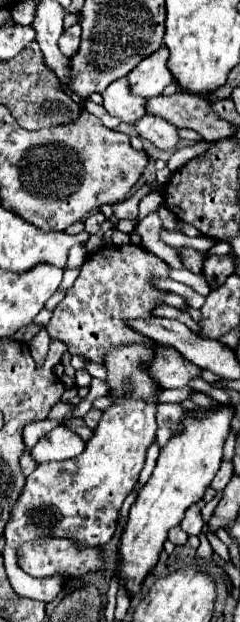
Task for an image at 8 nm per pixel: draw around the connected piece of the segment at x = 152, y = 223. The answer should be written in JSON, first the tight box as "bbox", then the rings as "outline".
{"bbox":[135,211,183,269],"outline":[[[151,211],[147,217],[143,217],[143,219],[139,221],[139,225],[137,225],[135,231],[141,235],[141,239],[143,239],[141,245],[143,245],[149,253],[153,253],[153,255],[157,255],[159,259],[163,259],[169,267],[181,269],[183,265],[181,265],[181,259],[179,259],[179,255],[177,255],[177,249],[169,247],[169,245],[161,239],[161,229],[163,229],[163,223],[161,223],[161,219],[159,219],[159,213],[157,213],[157,211]]]}

